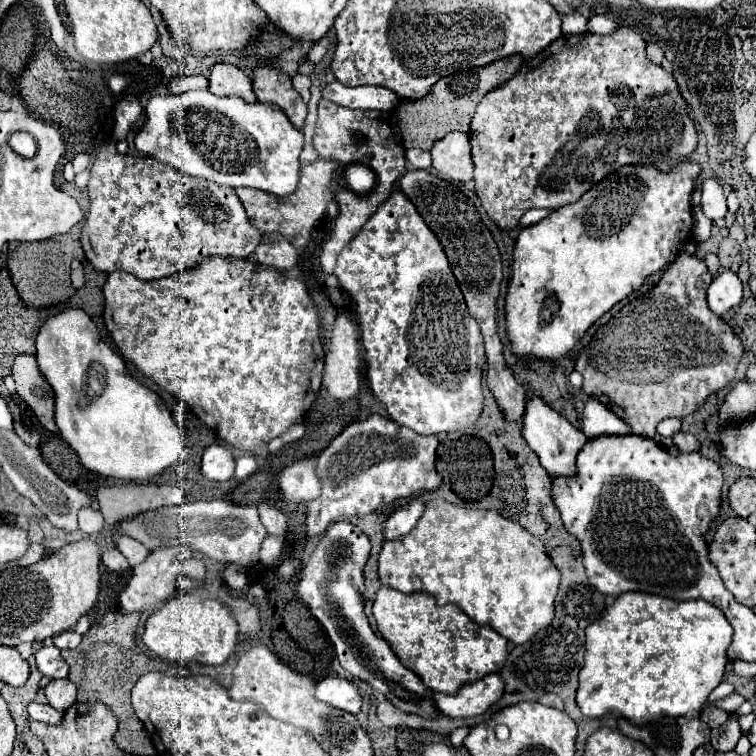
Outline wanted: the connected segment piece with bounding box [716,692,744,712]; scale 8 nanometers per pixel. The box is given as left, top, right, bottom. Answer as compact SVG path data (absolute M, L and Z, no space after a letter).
M734 692L734 694L730 694L728 698L724 698L724 700L716 702L716 706L718 706L718 708L724 708L726 712L732 712L732 710L736 710L742 702L744 702L744 698L742 698L740 694L736 694L736 692Z

